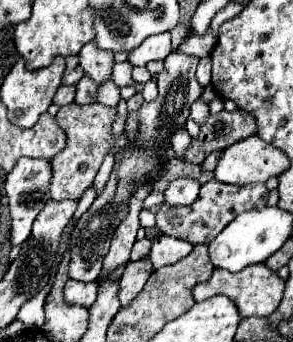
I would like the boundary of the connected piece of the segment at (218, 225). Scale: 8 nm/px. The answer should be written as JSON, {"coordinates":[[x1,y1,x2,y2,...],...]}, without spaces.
{"coordinates":[[209,180,201,186,201,192,197,200,191,206,167,206,161,204,157,212,157,228,173,238,181,238,191,244,207,244,211,238,217,236,231,220,235,220,245,210,257,210,267,206,267,186,265,184,245,184,245,186,233,186,223,184,217,180]]}

